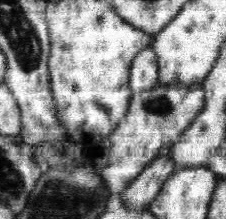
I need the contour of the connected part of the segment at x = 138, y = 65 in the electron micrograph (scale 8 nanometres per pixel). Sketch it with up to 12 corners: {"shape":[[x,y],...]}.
{"shape":[[145,47],[133,59],[130,87],[133,93],[159,84],[157,53]]}

